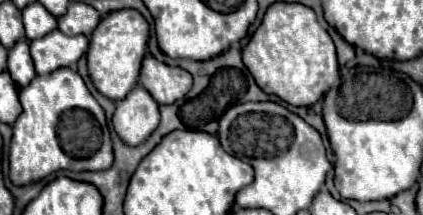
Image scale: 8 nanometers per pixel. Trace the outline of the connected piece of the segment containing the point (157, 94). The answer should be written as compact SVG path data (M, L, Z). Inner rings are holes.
M148 55L142 63L140 83L154 97L158 105L170 105L184 95L192 87L192 75L180 67L170 67Z

